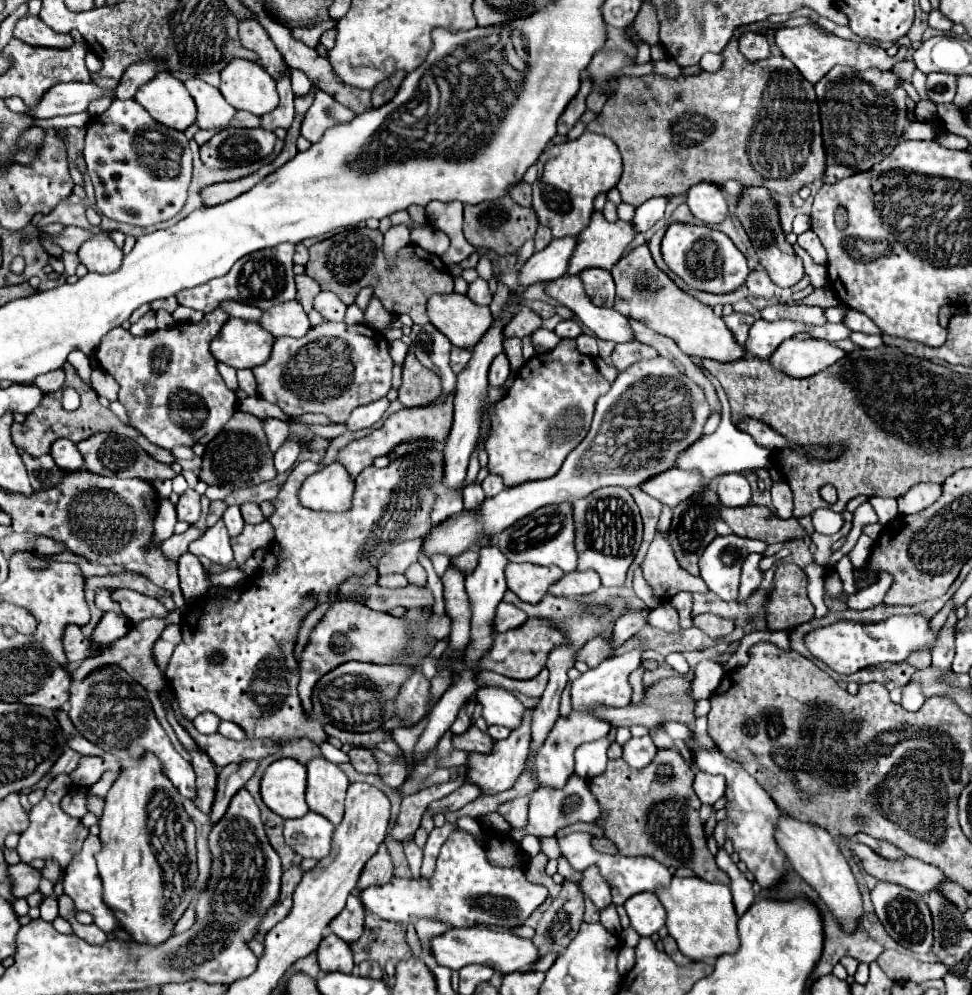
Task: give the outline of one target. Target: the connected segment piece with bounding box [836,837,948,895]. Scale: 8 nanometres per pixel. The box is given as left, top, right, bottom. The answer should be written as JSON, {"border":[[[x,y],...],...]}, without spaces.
{"border":[[[836,837],[838,843],[846,845],[852,849],[852,853],[860,859],[862,867],[866,873],[874,875],[878,881],[894,881],[898,885],[906,885],[908,889],[926,895],[934,889],[940,889],[948,877],[934,865],[922,863],[918,859],[910,859],[910,857],[902,857],[902,859],[884,859],[878,853],[870,851],[866,845],[844,839],[844,837]]]}

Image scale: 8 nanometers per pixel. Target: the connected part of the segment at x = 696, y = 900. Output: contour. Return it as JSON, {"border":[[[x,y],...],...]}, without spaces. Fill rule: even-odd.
{"border":[[[673,876],[668,887],[658,887],[656,895],[666,909],[668,933],[676,939],[678,949],[692,961],[716,959],[724,953],[738,951],[738,915],[734,911],[730,887],[709,883],[697,876],[680,878]]]}

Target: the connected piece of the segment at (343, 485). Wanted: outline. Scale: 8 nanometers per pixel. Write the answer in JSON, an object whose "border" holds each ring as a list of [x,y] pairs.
{"border":[[[330,463],[306,477],[298,491],[298,499],[306,509],[342,513],[350,509],[352,493],[354,481],[346,477],[346,469],[338,463]]]}

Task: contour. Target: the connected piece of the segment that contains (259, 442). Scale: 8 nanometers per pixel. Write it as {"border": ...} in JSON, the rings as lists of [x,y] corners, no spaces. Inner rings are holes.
{"border":[[[236,411],[234,417],[224,425],[224,429],[206,445],[198,479],[204,481],[206,485],[228,485],[232,489],[242,489],[264,481],[272,481],[278,475],[272,457],[274,455],[268,447],[262,421],[250,413]]]}

